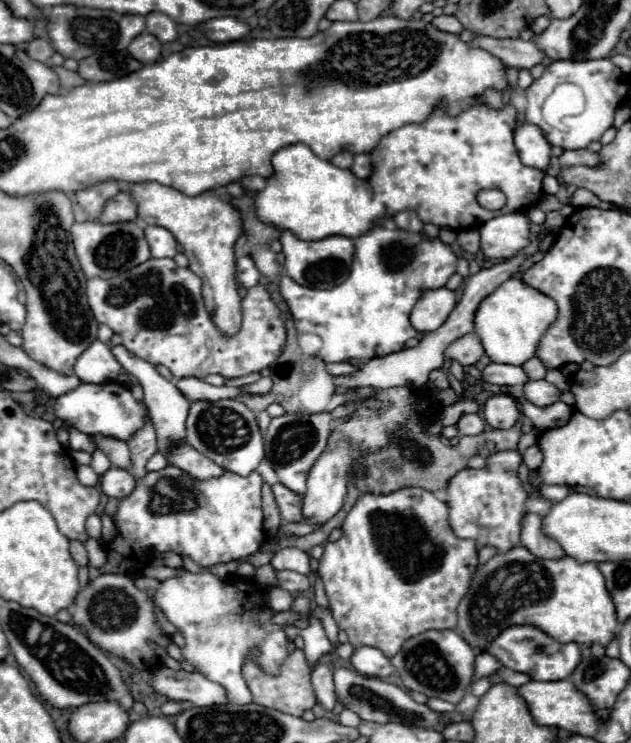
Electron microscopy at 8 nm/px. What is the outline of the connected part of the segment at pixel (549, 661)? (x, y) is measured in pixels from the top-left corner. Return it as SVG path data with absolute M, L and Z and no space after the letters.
M524 624L524 626L508 626L504 628L494 642L488 646L490 654L494 654L506 668L532 676L532 680L566 680L576 666L580 664L580 648L578 644L560 644L552 636L544 634L540 628Z

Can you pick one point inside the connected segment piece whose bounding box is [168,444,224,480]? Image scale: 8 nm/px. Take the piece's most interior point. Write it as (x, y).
(185, 457)

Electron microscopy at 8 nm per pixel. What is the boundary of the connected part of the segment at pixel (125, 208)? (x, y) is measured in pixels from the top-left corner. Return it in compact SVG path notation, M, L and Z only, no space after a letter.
M118 192L116 196L112 196L104 204L104 210L100 212L100 218L98 218L98 222L104 222L104 224L128 222L128 220L136 220L136 206L126 192Z

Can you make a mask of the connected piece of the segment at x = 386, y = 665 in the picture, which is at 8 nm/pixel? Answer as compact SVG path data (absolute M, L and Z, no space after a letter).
M358 646L354 650L354 656L350 658L350 664L356 672L364 676L388 678L394 672L394 666L390 664L390 660L378 648L370 648L370 646Z

